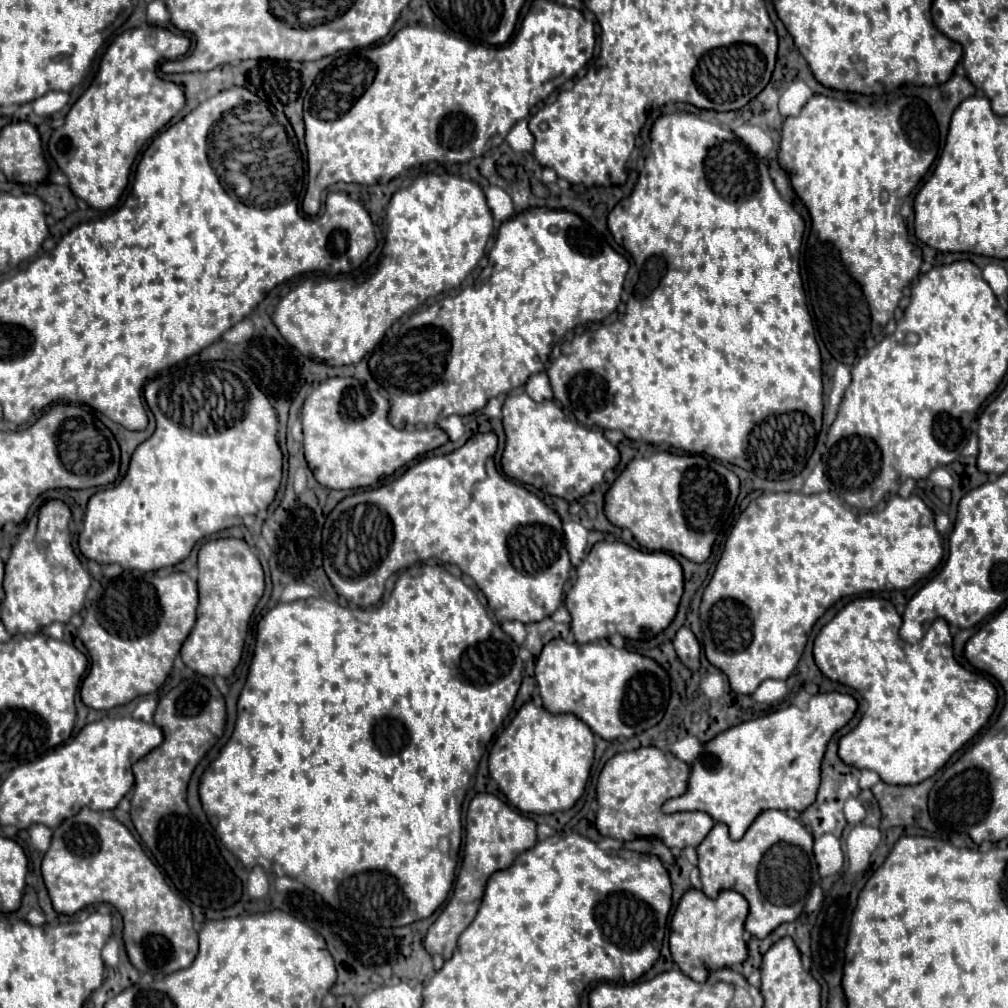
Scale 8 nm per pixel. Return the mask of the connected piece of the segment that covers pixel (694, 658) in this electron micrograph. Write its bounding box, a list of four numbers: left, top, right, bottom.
[673,628,701,672]

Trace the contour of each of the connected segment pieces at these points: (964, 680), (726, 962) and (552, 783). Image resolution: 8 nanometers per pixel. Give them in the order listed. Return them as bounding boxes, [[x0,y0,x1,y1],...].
[[813,598,997,784],[669,888,749,982],[489,702,593,812]]

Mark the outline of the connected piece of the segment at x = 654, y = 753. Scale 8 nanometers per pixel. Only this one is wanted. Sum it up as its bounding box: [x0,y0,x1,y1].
[597,746,715,850]

